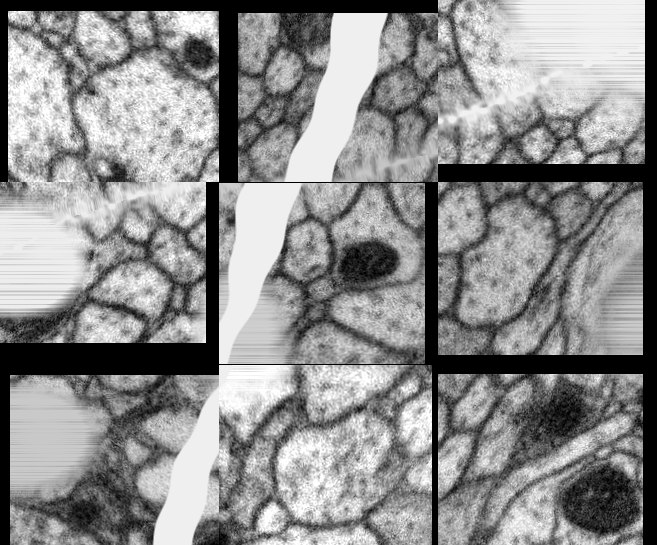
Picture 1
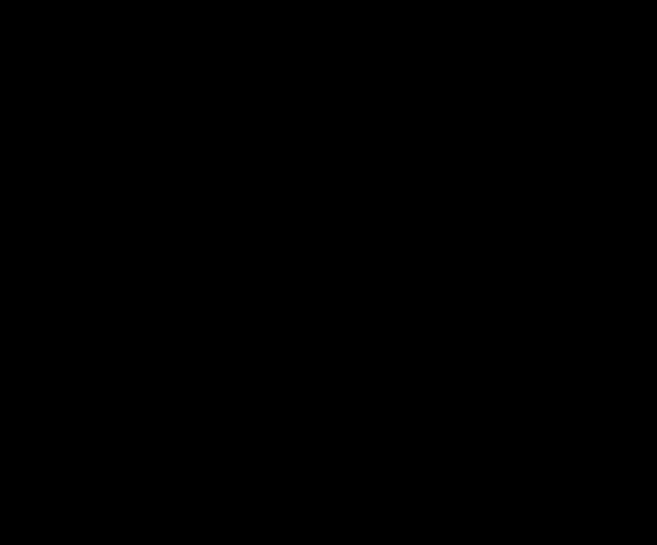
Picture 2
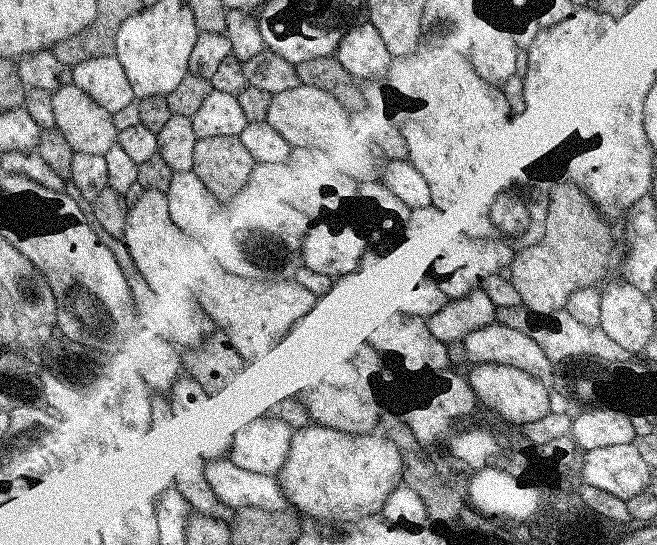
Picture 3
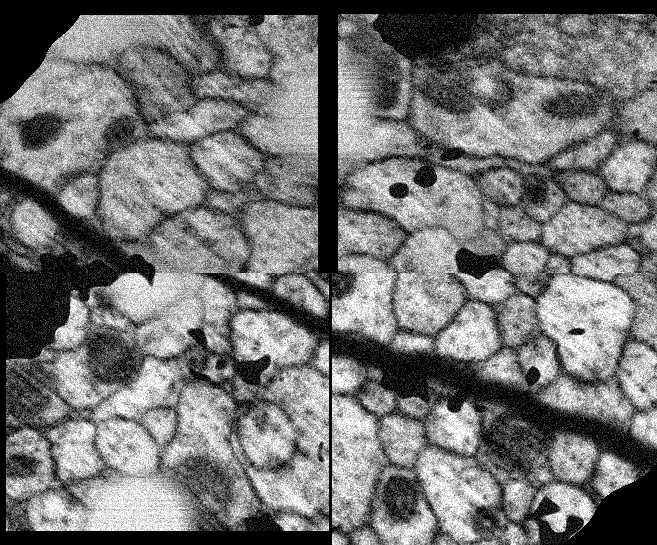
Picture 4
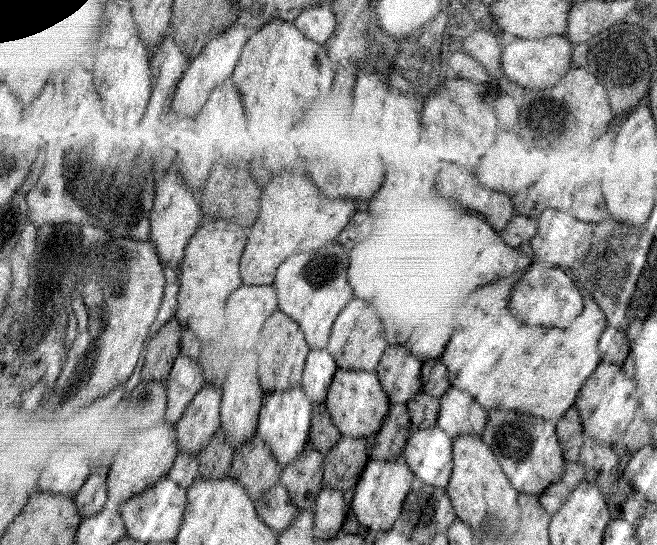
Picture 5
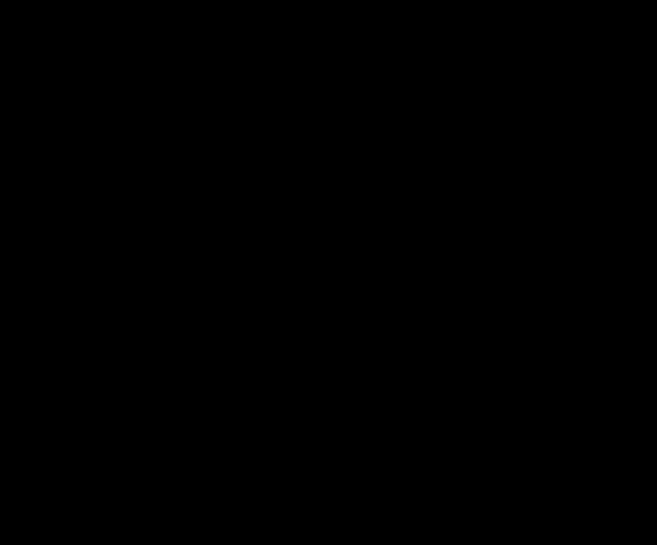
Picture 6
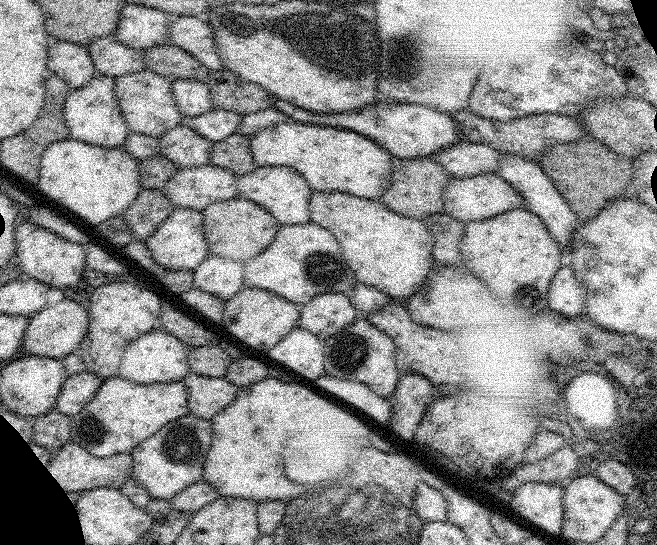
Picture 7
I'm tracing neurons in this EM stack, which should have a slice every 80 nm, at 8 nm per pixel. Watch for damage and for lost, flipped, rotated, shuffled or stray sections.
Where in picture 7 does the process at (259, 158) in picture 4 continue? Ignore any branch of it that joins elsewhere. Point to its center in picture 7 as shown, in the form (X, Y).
(479, 196)

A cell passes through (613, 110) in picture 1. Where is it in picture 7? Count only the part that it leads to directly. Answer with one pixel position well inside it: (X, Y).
(146, 100)

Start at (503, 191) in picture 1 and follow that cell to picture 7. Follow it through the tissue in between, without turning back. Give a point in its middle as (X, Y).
(232, 152)

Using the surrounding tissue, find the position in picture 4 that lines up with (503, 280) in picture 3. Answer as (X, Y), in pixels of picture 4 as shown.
(226, 376)

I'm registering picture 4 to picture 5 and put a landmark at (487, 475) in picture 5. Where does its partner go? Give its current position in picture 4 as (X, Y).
(441, 489)

